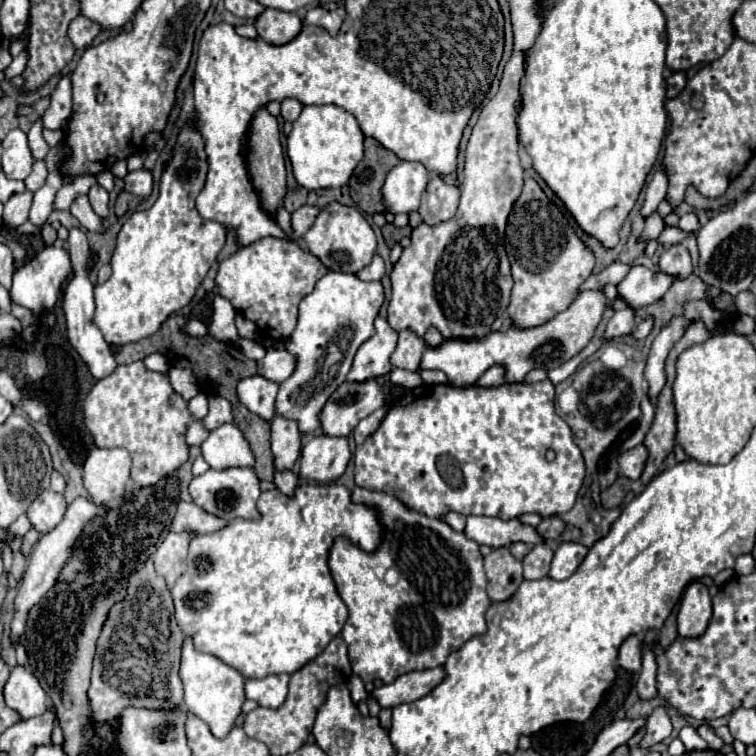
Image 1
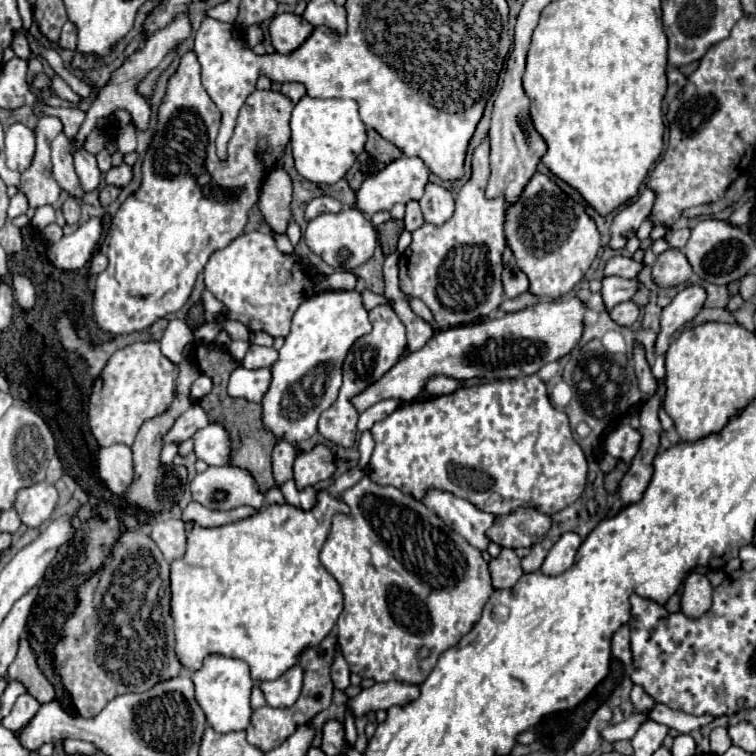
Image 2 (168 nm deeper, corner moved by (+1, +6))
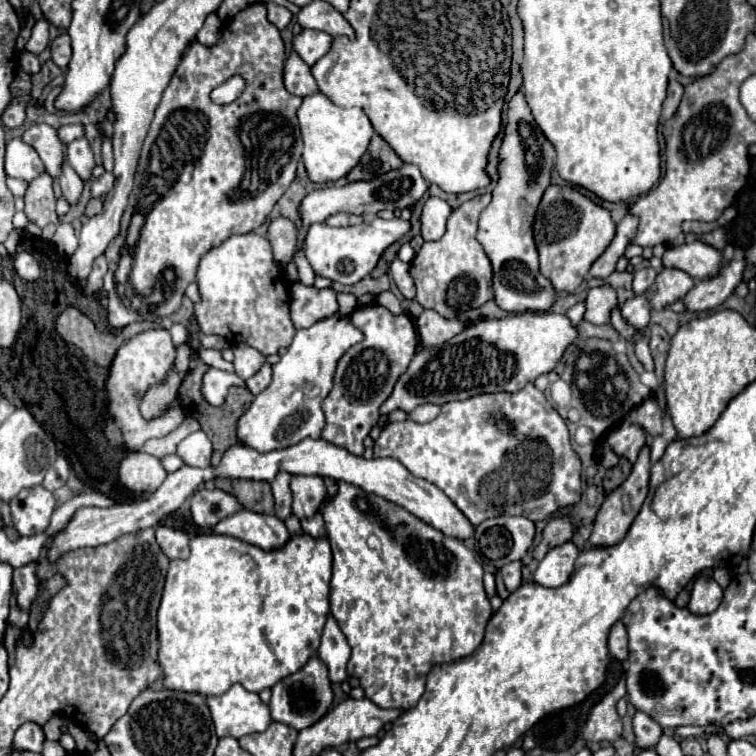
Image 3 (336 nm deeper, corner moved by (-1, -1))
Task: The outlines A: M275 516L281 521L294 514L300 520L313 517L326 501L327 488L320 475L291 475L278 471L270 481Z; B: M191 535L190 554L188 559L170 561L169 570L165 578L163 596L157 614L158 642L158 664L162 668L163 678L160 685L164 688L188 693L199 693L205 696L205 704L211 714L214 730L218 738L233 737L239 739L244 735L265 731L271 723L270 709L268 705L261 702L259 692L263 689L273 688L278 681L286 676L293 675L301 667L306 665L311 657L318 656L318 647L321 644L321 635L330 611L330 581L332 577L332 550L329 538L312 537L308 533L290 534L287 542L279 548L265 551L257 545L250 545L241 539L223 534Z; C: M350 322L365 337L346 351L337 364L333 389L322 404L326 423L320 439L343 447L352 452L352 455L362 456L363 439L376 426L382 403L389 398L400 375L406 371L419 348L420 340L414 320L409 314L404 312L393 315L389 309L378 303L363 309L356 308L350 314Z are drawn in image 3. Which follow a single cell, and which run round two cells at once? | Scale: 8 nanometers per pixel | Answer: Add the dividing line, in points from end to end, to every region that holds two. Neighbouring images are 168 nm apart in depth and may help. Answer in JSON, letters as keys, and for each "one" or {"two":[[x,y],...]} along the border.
{"A":{"two":[[292,476],[289,485],[292,491],[292,513]]},"B":{"two":[[258,693],[248,690],[237,682],[220,694],[205,697]]},"C":"one"}

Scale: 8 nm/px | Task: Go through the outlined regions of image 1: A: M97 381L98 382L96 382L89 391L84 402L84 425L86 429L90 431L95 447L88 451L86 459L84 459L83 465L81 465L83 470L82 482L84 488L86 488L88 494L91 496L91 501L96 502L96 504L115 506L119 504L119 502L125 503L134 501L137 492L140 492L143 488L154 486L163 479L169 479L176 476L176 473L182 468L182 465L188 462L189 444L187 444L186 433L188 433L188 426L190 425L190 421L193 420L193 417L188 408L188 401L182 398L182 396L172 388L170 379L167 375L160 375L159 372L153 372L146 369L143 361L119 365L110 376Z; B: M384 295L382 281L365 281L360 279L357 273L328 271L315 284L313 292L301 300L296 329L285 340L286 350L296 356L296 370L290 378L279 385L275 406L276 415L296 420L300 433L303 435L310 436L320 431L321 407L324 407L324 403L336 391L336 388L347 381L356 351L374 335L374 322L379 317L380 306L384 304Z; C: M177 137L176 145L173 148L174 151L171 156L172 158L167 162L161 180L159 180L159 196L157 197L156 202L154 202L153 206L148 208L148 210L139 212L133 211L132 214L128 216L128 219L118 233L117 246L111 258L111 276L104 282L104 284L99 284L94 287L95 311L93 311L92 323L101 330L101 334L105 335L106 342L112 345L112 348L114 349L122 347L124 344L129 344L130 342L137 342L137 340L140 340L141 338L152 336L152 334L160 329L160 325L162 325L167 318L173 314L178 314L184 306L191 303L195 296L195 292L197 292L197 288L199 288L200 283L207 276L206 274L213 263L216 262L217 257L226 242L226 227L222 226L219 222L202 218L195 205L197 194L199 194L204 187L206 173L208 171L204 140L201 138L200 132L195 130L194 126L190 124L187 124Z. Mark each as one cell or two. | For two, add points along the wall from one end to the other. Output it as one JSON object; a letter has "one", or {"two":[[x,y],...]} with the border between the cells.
{"A":{"two":[[95,447],[122,447],[130,456],[128,484],[122,492],[120,501]]},"B":"one","C":"one"}

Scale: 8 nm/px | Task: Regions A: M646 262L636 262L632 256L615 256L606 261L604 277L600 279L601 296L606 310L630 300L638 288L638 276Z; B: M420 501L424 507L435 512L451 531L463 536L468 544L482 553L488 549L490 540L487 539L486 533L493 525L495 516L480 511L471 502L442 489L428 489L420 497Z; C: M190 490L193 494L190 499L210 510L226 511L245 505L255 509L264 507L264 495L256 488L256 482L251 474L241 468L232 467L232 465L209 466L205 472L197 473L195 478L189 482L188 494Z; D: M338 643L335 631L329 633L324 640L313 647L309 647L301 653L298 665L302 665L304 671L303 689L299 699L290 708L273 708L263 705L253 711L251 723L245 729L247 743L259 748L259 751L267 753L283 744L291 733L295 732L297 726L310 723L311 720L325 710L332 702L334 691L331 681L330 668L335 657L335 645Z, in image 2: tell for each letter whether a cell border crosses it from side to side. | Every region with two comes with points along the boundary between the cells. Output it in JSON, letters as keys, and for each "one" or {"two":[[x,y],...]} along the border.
{"A":{"two":[[604,276],[618,275],[621,278],[637,279]]},"B":"one","C":"one","D":"one"}

